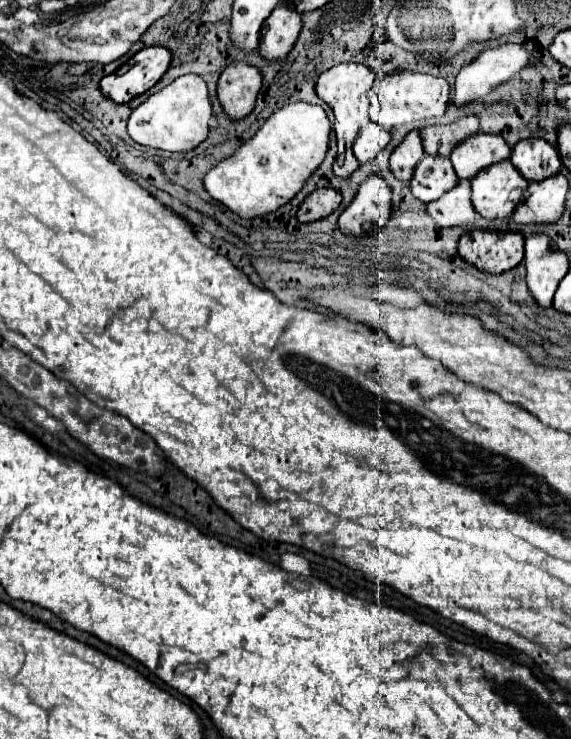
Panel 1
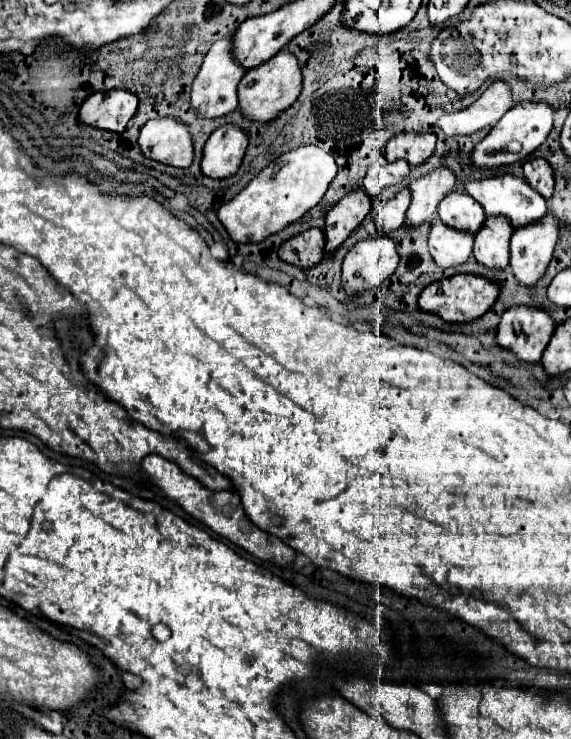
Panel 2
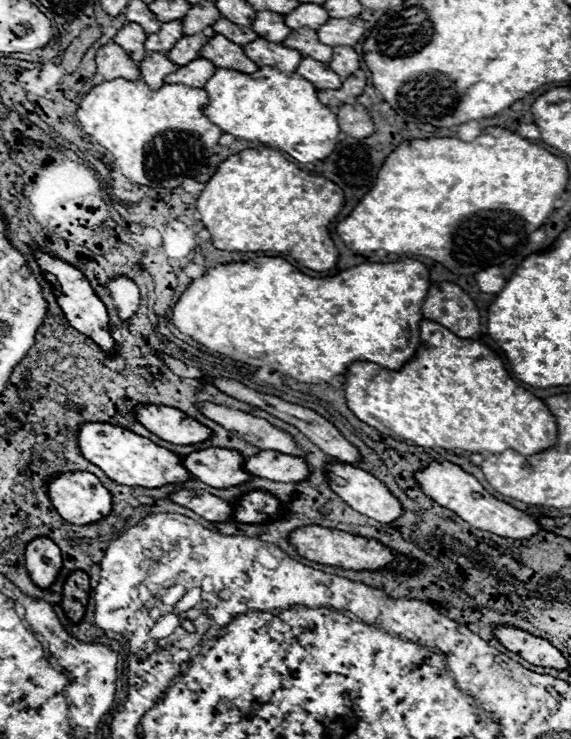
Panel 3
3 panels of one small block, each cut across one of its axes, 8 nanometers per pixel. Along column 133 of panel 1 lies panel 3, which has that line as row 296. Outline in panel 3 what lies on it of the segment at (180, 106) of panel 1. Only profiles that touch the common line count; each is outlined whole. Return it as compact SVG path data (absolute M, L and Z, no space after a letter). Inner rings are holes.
M118 276L108 284L108 288L110 288L110 296L114 298L114 302L118 306L118 314L122 318L132 316L140 304L138 286L132 280L128 280L126 276Z

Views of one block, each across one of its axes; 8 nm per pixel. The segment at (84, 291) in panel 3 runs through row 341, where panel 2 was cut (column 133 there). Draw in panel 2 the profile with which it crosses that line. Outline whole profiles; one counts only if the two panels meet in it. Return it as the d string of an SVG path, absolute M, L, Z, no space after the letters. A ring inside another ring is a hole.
M106 90L90 94L80 106L80 122L102 130L122 132L138 108L138 96L130 90Z

